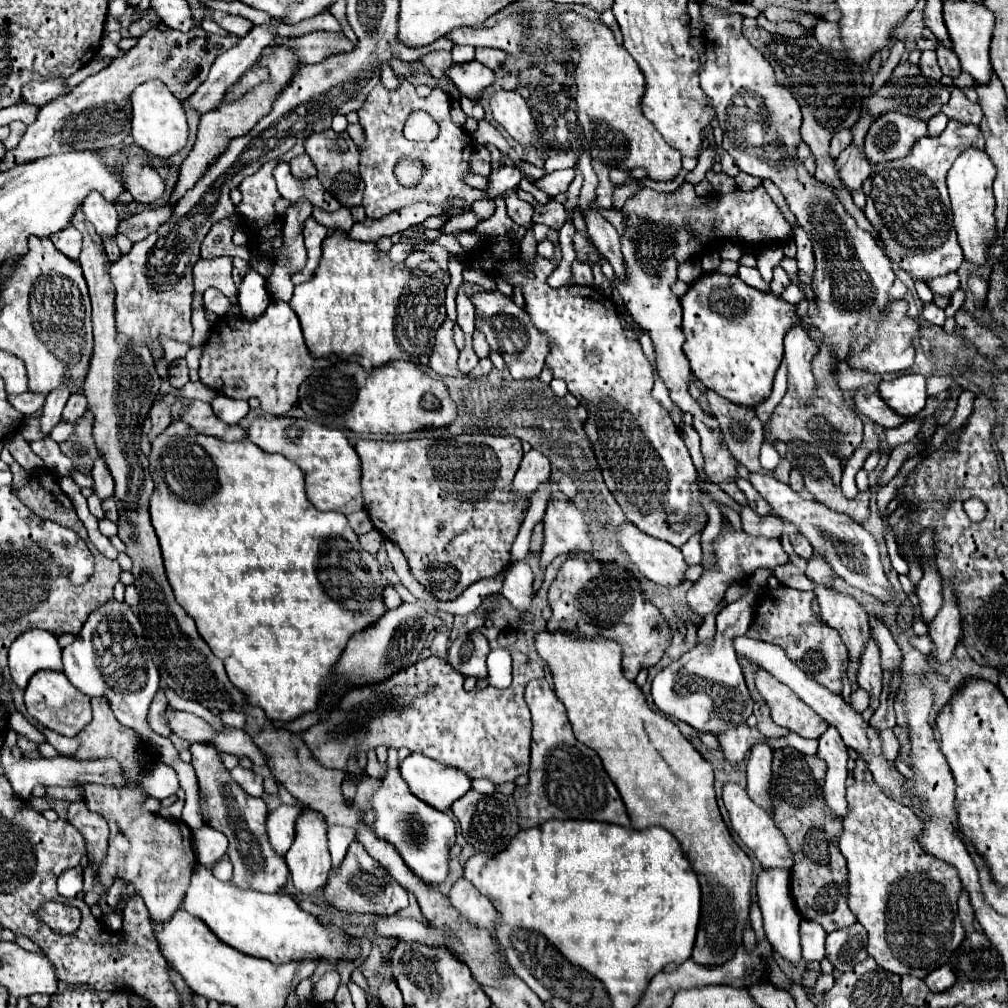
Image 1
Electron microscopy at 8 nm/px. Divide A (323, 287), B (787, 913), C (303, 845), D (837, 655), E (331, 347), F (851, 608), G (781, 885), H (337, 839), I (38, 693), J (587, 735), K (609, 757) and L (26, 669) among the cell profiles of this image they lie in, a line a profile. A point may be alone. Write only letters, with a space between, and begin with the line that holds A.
A E
B G
C
D
F
H
I
J K
L

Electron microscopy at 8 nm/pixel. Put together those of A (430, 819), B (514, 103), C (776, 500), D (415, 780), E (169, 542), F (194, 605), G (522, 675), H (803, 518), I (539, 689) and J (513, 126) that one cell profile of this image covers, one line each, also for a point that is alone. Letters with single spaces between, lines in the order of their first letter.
A
B J
C H
D
E F
G
I

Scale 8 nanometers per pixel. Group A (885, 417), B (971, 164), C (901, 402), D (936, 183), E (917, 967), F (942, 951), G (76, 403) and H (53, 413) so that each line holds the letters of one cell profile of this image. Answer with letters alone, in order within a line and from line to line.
A
B
C
D
E F
G
H

